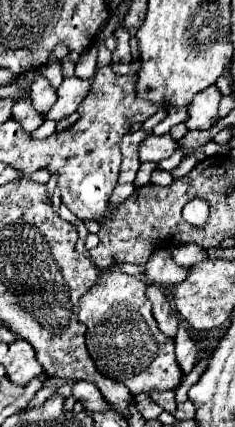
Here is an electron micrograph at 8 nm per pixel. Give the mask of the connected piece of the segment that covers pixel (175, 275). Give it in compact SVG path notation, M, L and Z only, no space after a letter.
M158 249L154 251L154 255L150 257L150 261L146 263L146 273L144 273L144 279L148 283L156 283L156 285L166 285L166 287L172 287L172 285L178 285L186 279L190 267L184 267L184 265L178 265L174 259L172 259L172 253L168 249Z

